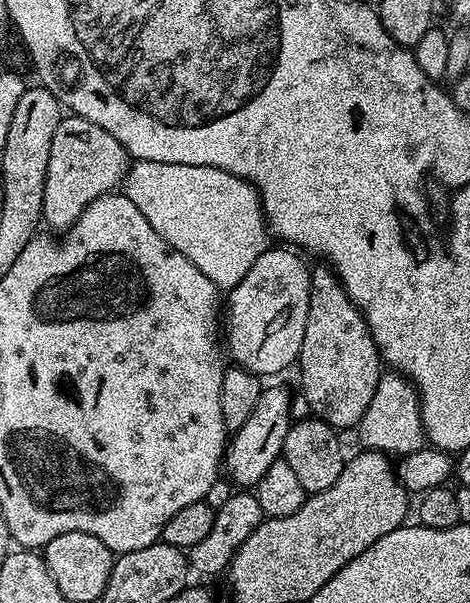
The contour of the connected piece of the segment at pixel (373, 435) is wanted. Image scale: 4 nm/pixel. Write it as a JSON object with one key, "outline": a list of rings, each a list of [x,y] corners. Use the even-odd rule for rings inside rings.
{"outline":[[[396,372],[382,373],[379,388],[375,388],[375,396],[371,396],[367,412],[363,412],[359,433],[362,447],[379,450],[390,456],[404,456],[426,445],[425,424],[421,419],[421,399],[417,397],[417,390],[408,378]]]}

